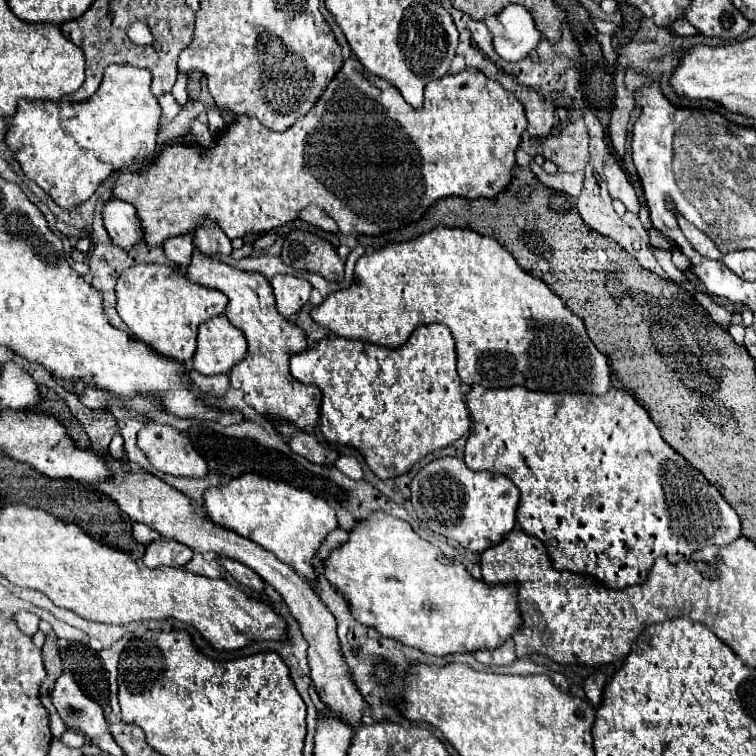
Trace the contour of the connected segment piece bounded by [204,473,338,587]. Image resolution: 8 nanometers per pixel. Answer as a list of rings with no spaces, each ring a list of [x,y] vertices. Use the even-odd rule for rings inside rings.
[[[252,473],[238,477],[228,485],[212,487],[204,497],[208,519],[258,543],[266,551],[274,553],[282,563],[288,563],[302,579],[306,579],[310,587],[316,585],[316,571],[310,561],[316,557],[326,535],[338,527],[336,513],[326,499],[296,489],[288,483],[276,483]]]

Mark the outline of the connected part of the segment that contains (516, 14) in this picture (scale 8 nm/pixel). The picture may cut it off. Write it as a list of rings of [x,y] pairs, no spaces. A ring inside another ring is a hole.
[[[508,5],[498,19],[504,25],[504,33],[500,37],[494,35],[496,53],[510,63],[530,57],[542,41],[542,33],[538,31],[534,17],[522,5]]]

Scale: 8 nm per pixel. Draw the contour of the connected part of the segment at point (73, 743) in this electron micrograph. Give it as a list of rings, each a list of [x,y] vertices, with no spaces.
[[[68,729],[68,731],[60,737],[60,741],[62,741],[64,745],[68,745],[68,747],[80,749],[80,747],[84,745],[84,735],[82,735],[82,733],[76,733],[76,731],[72,731],[72,729]]]

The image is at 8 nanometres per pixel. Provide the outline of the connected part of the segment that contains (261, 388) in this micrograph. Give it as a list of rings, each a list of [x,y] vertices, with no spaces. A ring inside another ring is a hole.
[[[198,249],[194,251],[190,265],[186,267],[186,277],[202,287],[218,289],[228,297],[226,317],[236,329],[244,333],[248,341],[246,357],[230,369],[228,377],[234,389],[244,391],[246,405],[250,405],[264,417],[286,419],[298,429],[310,429],[310,425],[316,425],[322,393],[314,385],[296,381],[288,367],[290,357],[308,347],[306,333],[296,323],[278,313],[270,281],[256,271],[234,269],[218,259],[200,253]]]

